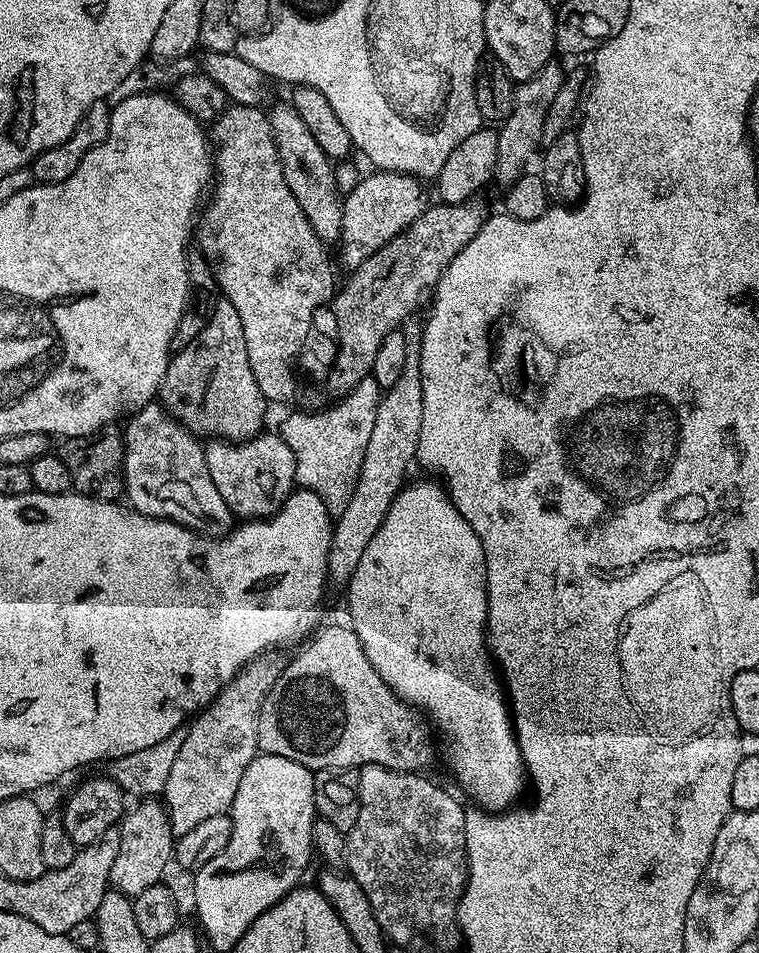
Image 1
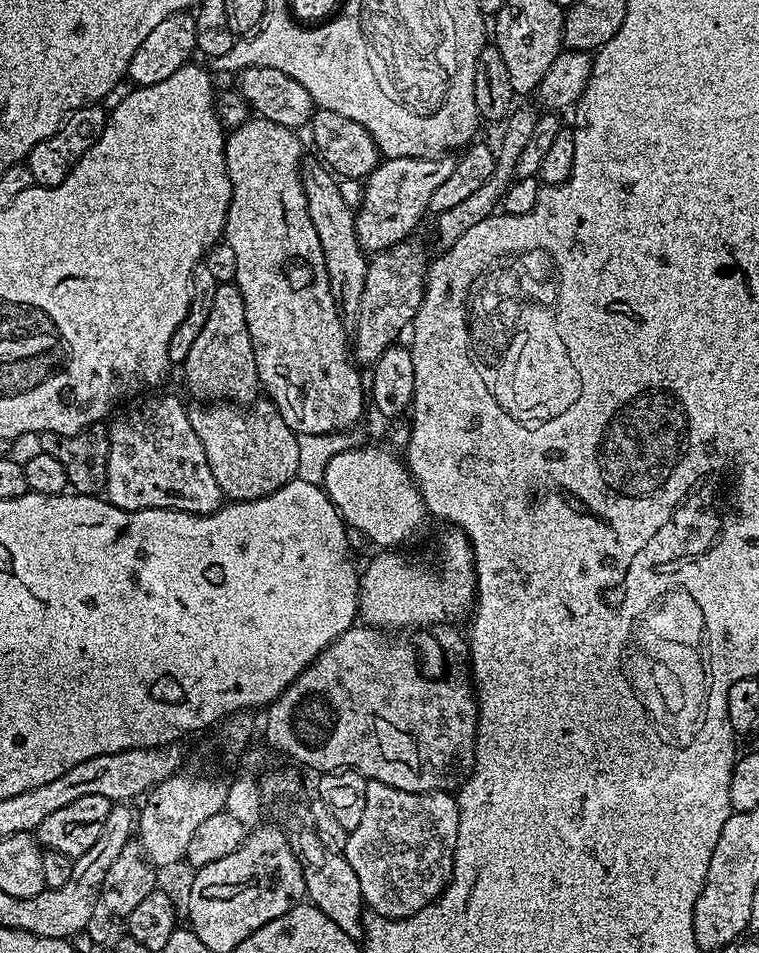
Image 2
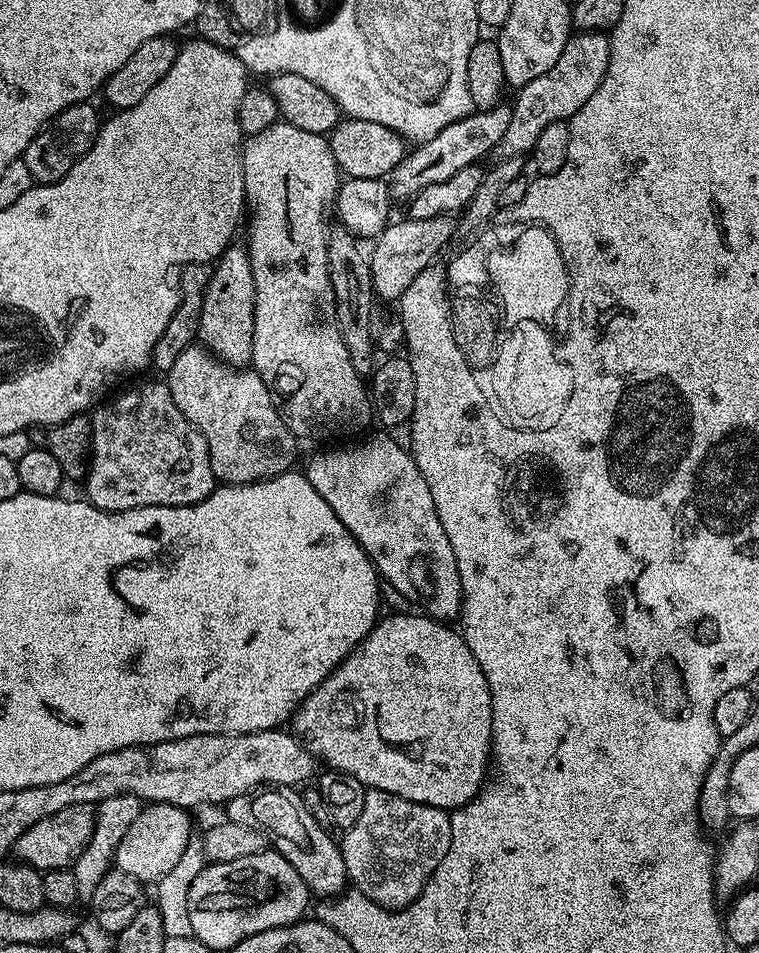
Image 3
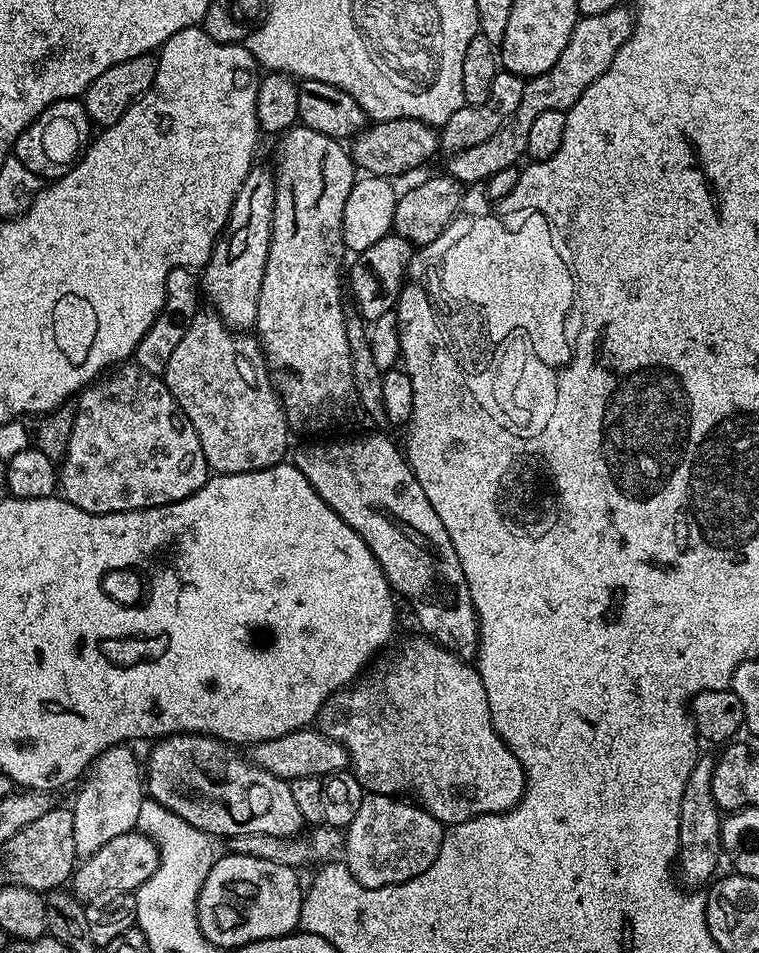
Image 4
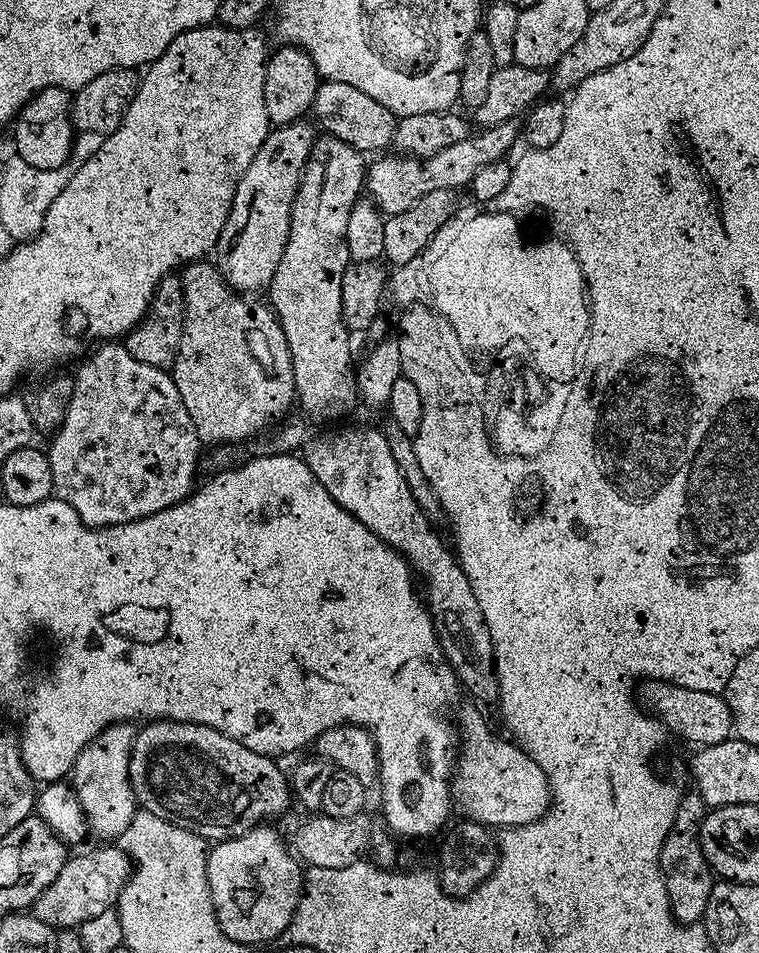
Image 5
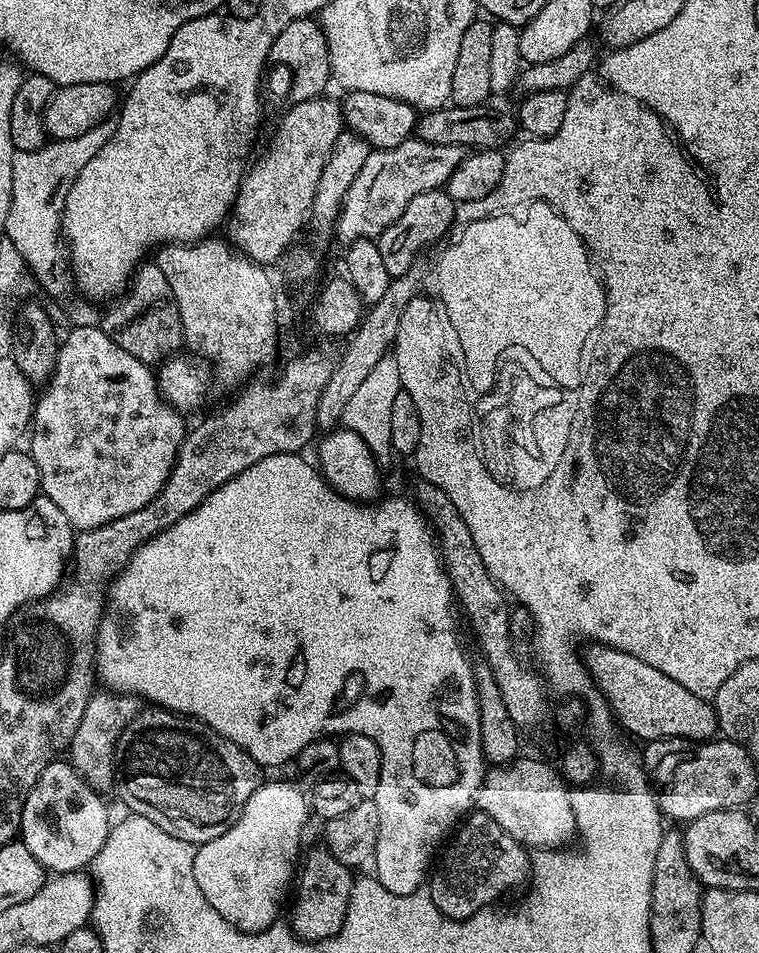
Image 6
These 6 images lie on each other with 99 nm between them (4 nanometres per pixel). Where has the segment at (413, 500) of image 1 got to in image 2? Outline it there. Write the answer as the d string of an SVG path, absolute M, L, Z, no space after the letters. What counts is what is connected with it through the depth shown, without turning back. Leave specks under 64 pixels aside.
M449 527L447 529L447 531L448 532L444 532L440 536L440 569L427 568L427 566L424 564L411 564L411 562L408 561L406 557L399 556L401 553L396 550L381 551L379 554L376 554L376 555L380 555L380 556L374 557L373 560L370 561L369 564L365 566L365 568L363 565L362 571L360 572L360 611L358 613L358 616L359 616L359 619L361 621L363 621L363 623L365 625L371 626L377 630L400 630L400 629L404 629L404 628L420 628L423 626L423 624L432 624L433 623L432 625L435 625L437 622L440 622L440 621L435 622L435 620L440 620L443 618L443 616L464 616L464 615L466 615L465 617L467 617L469 615L469 613L471 613L473 611L473 608L474 608L474 605L476 602L476 559L474 559L472 557L472 547L470 546L470 542L466 538L466 534L464 533L463 530L461 530L461 528Z

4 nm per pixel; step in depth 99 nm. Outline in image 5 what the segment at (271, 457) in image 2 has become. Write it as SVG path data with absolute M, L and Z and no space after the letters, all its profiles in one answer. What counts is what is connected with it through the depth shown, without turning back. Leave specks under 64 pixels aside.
M215 263L186 264L182 269L182 279L185 298L184 329L176 360L170 367L174 385L190 414L190 422L194 422L196 432L205 445L236 444L239 440L248 439L251 441L267 433L285 415L283 412L291 404L293 407L296 400L286 334L282 334L282 326L271 307L264 302L255 304L252 301L255 299L233 290L222 278Z

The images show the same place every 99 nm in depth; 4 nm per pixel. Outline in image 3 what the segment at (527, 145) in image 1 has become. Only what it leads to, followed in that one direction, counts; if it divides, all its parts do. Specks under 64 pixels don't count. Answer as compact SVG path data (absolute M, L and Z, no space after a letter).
M439 216L429 220L414 220L403 218L395 224L389 223L382 233L375 237L372 257L367 257L369 274L372 277L372 290L377 301L399 301L400 296L422 274L428 264L437 259L441 249L447 249L454 237L451 219Z

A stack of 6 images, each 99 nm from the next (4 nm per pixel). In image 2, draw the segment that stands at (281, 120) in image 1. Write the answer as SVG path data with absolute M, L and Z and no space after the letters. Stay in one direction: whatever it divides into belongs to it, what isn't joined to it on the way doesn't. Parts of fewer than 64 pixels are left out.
M307 159L301 169L307 214L310 215L310 222L317 231L318 242L321 243L327 280L330 282L330 292L334 297L335 306L343 317L352 318L361 308L368 260L357 240L355 211L340 195L337 177L323 163L311 159Z

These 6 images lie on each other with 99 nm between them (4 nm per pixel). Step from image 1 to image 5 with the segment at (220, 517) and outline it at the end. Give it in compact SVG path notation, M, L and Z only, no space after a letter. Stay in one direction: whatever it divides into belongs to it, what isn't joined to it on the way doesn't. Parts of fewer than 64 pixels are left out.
M107 341L101 343L93 356L87 356L79 363L80 367L72 376L71 398L68 400L68 409L64 415L64 421L60 429L51 437L52 445L47 445L48 461L50 462L50 474L54 474L54 486L52 491L55 499L65 500L91 528L109 528L111 524L125 524L134 522L138 518L146 518L174 506L180 500L184 500L193 491L196 480L196 467L200 464L200 448L202 441L196 432L194 422L190 422L190 414L183 405L182 396L174 385L171 373L167 369L151 366L145 362L139 362L123 343Z

